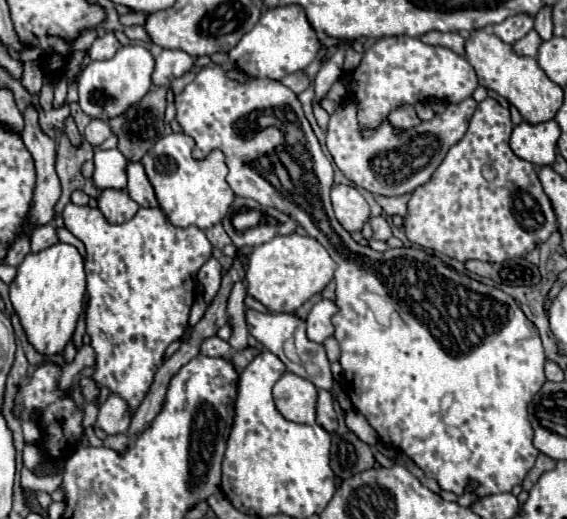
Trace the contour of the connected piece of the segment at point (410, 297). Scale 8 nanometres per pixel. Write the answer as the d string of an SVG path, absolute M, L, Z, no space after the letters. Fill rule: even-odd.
M209 65L209 67L203 67L197 77L185 85L185 89L175 95L175 109L177 109L177 123L181 125L183 133L189 135L193 141L195 141L195 147L193 147L193 159L205 159L213 149L219 149L223 155L225 155L225 163L227 163L227 183L229 187L233 189L235 195L239 197L249 197L249 199L255 199L257 203L261 205L267 205L267 207L275 207L279 211L283 211L285 215L289 215L291 219L295 219L305 231L307 235L315 237L327 251L329 255L333 257L333 261L337 261L337 269L335 269L335 281L337 281L337 305L339 305L339 313L333 317L333 325L335 325L335 339L339 341L341 345L341 357L339 357L339 363L343 367L343 389L345 393L349 395L353 407L365 415L365 419L369 421L369 425L379 433L381 441L389 447L395 447L399 451L403 451L407 457L411 457L429 477L433 477L441 489L447 489L447 491L453 491L455 495L461 495L465 485L469 481L477 481L479 487L477 487L477 495L479 497L487 497L487 495L493 495L493 493L507 493L511 491L515 485L519 485L527 471L535 465L535 459L539 455L539 451L533 447L531 439L533 439L533 429L531 429L531 423L529 423L529 417L527 417L527 405L531 403L533 395L541 389L541 385L545 383L545 373L543 373L543 363L545 363L545 353L543 353L543 345L541 345L541 339L539 339L539 331L537 327L525 317L525 313L519 309L519 305L515 303L515 299L511 295L507 295L505 291L497 289L497 287L489 287L489 285L483 285L467 275L461 275L457 273L453 267L449 267L445 261L441 261L439 257L435 255L429 255L427 251L423 249L415 249L415 247L401 247L401 249L387 249L383 253L379 251L373 251L371 247L367 245L359 245L351 233L347 233L341 223L335 219L335 213L333 213L333 207L331 207L331 199L329 199L329 191L331 191L331 185L333 185L333 167L329 163L329 159L325 157L325 153L321 151L321 145L303 113L303 105L301 101L297 99L297 95L285 87L281 81L275 81L275 79L255 79L251 77L249 81L241 83L241 81L235 81L235 79L229 79L227 77L227 69L223 65ZM385 285L391 285L391 299L399 305L399 319L401 321L389 321L389 325L381 325L373 311L367 307L367 303L361 299L363 293L367 291L379 291L379 287L385 287Z

